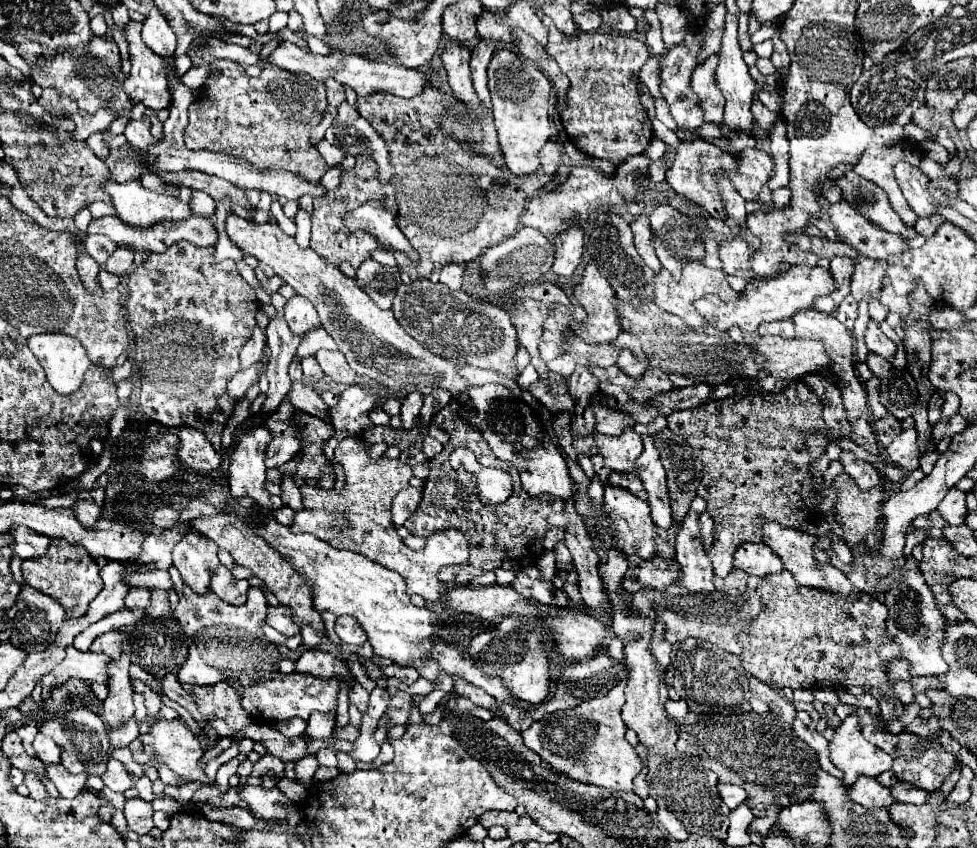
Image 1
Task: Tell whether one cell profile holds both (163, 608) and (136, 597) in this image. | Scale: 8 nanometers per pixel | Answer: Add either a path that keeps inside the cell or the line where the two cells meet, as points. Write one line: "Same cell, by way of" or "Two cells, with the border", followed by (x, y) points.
Two cells, with the border (146, 611), (147, 608), (149, 608), (150, 606), (150, 590)

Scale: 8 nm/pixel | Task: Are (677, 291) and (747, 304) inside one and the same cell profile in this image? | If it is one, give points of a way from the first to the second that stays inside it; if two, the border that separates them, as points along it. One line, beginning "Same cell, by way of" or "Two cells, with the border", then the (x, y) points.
Two cells, with the border (710, 325), (710, 322), (699, 311), (696, 311), (694, 303), (709, 294), (717, 295), (724, 303), (734, 303), (734, 301), (738, 300), (740, 293)

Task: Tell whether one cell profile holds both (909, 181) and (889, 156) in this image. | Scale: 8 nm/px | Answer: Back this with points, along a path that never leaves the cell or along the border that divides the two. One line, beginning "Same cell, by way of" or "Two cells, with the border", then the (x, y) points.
Two cells, with the border (897, 164), (900, 164), (901, 162), (907, 162)

